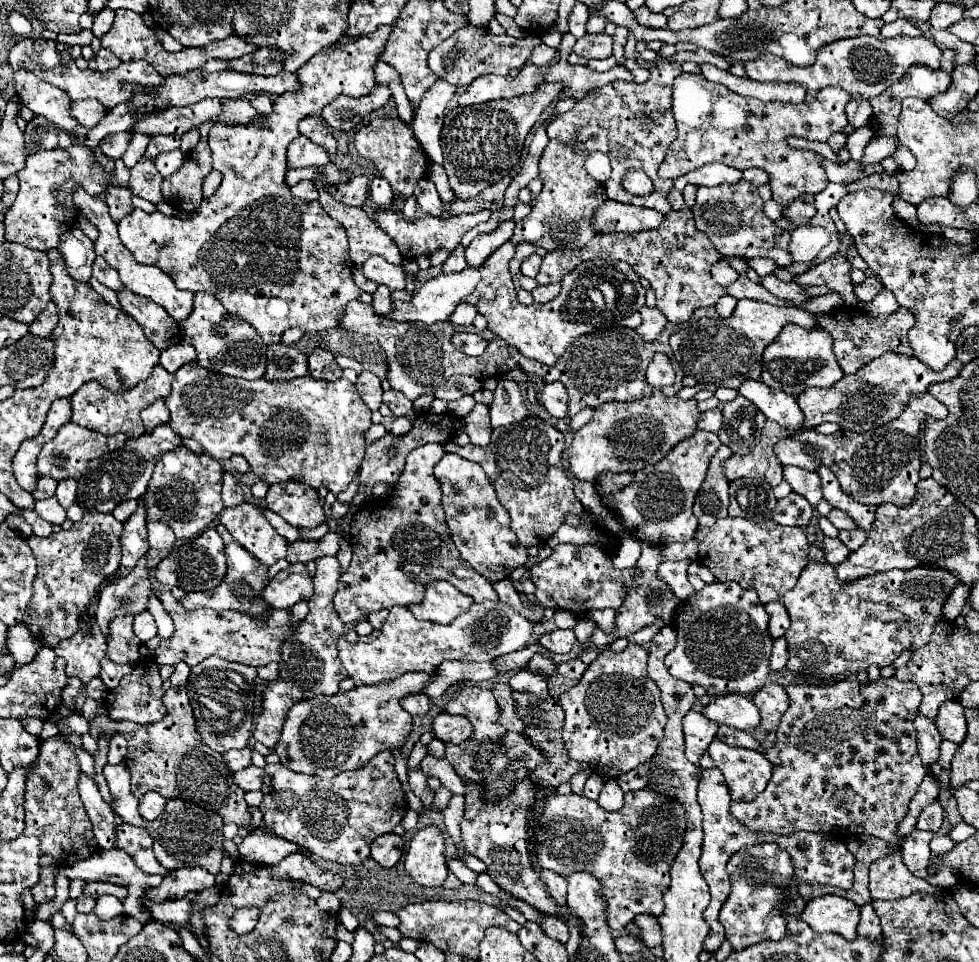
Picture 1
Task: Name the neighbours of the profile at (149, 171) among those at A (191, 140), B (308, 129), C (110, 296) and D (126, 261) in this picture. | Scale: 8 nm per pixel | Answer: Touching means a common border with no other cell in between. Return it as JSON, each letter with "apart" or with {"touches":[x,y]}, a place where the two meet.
{"A":"apart","B":"apart","C":"apart","D":"apart"}

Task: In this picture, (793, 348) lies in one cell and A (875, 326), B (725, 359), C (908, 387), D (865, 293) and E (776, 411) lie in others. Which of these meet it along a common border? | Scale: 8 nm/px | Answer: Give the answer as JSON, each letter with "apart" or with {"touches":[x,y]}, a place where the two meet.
{"A":{"touches":[832,347]},"B":{"touches":[777,336]},"C":{"touches":[819,387]},"D":"apart","E":{"touches":[777,389]}}

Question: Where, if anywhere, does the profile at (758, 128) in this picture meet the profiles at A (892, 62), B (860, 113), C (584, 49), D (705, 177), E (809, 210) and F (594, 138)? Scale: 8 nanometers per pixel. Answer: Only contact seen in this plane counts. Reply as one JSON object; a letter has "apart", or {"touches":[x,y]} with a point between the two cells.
{"A":{"touches":[829,86]},"B":{"touches":[845,112]},"C":"apart","D":{"touches":[708,163]},"E":{"touches":[798,197]},"F":{"touches":[676,132]}}

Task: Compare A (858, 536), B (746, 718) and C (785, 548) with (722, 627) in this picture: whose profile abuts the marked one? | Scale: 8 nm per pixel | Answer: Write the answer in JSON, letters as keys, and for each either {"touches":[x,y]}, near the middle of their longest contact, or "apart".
{"A":"apart","B":{"touches":[730,693]},"C":{"touches":[743,587]}}

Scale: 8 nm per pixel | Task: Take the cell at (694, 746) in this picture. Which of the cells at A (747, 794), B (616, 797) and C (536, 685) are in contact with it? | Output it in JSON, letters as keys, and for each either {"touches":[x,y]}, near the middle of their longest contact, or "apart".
{"A":{"touches":[711,742]},"B":"apart","C":"apart"}

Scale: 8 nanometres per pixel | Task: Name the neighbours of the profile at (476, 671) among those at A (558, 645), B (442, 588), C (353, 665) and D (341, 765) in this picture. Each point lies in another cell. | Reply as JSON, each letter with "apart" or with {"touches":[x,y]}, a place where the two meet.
{"A":"apart","B":"apart","C":{"touches":[462,660]},"D":{"touches":[426,684]}}

